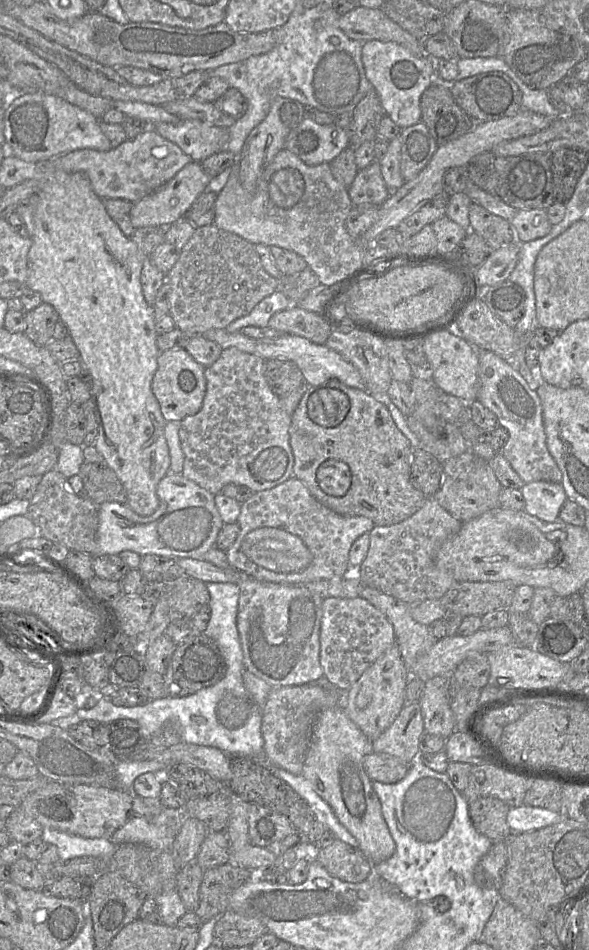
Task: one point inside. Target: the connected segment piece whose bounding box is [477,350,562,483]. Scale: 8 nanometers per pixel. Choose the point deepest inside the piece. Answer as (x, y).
(502, 389)

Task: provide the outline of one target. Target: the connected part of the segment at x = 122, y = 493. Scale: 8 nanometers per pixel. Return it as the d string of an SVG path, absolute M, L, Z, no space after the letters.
M84 461L78 475L82 479L86 498L99 506L104 502L127 504L127 494L116 473L106 464Z

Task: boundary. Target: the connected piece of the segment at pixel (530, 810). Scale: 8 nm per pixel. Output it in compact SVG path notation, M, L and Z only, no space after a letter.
M522 805L510 807L506 820L512 833L524 833L557 824L566 817L563 812Z

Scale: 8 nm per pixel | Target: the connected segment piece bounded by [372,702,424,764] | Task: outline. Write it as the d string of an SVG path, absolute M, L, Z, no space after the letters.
M419 702L405 704L393 723L375 740L372 751L411 764L417 759L424 723Z

